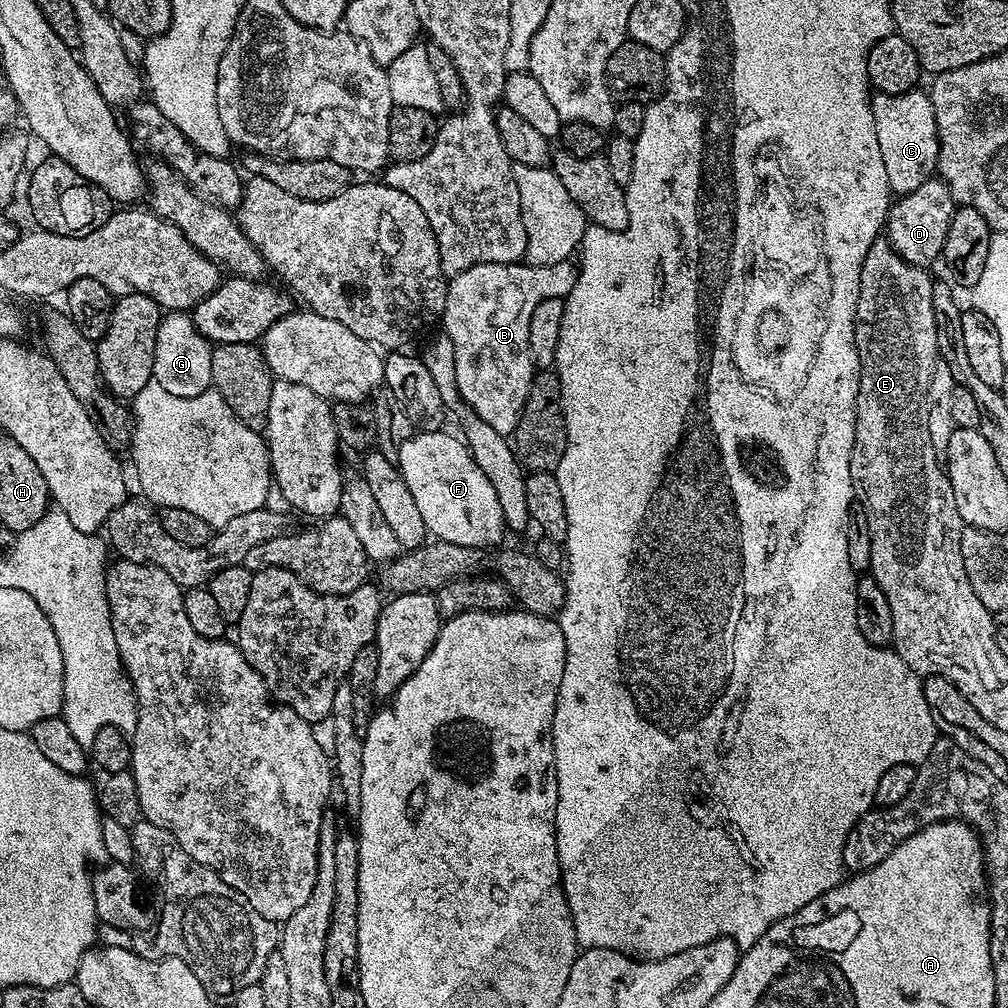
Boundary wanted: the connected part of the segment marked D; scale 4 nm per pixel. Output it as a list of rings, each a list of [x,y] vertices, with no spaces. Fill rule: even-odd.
[[[933,178],[922,182],[918,190],[903,193],[891,201],[886,221],[886,239],[900,257],[908,264],[927,269],[941,259],[946,242],[946,230],[950,230],[950,218],[958,205],[952,199],[946,182]],[[888,232],[888,233],[887,233]]]

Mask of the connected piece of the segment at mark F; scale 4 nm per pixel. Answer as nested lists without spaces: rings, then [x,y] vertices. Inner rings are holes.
[[[448,430],[435,432],[417,431],[400,448],[395,459],[406,486],[410,486],[410,494],[414,494],[414,502],[422,513],[422,522],[426,522],[429,533],[436,540],[454,542],[467,548],[487,548],[499,545],[506,533],[502,502],[490,486],[490,478],[482,474],[478,462],[474,462],[472,452],[459,435],[451,436]]]

